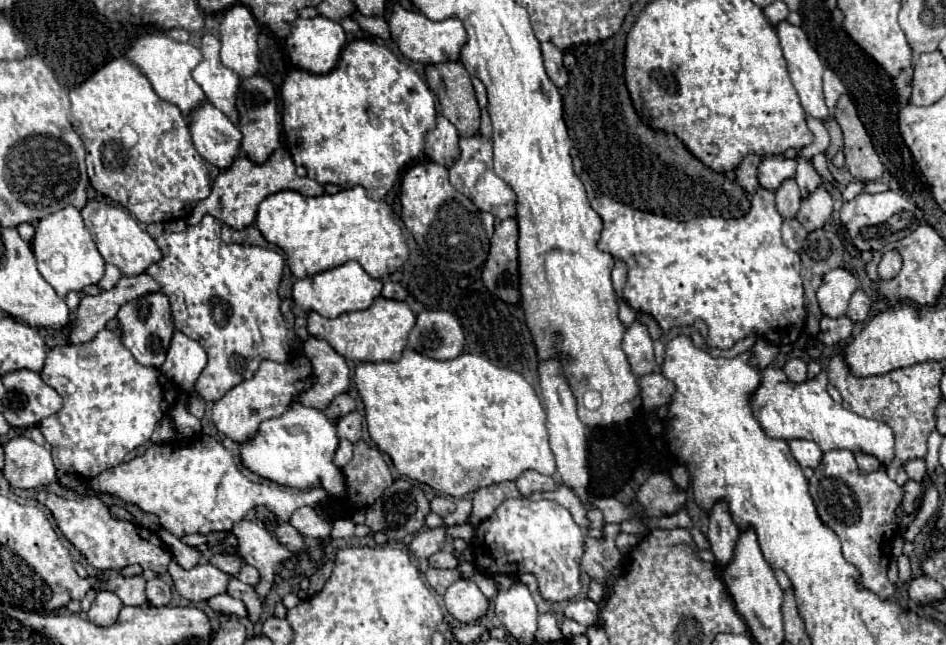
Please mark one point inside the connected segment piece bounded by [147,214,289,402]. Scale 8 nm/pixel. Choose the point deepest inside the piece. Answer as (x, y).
(224, 294)

